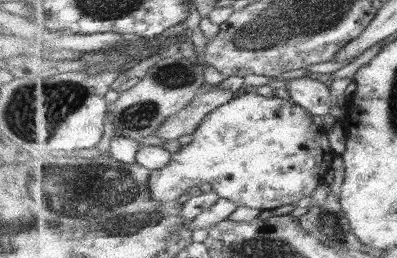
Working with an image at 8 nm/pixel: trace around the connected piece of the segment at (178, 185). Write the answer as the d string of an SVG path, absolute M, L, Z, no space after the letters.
M244 89L234 101L208 115L192 137L189 144L173 153L172 161L166 167L151 173L149 188L155 200L175 201L182 193L190 191L190 187L209 183L221 198L230 198L239 206L258 210L278 209L312 195L312 191L325 183L324 177L336 156L330 147L327 131L314 123L312 115L304 107L290 99L258 95L254 89Z

